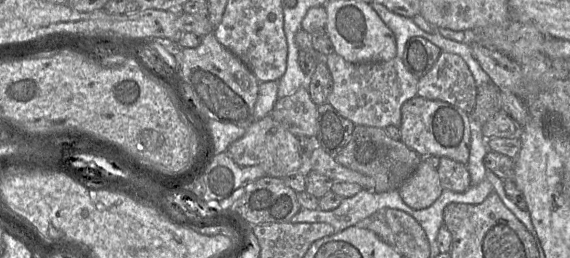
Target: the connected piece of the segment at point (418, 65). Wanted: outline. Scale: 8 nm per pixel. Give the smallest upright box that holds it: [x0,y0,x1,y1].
[402,37,442,78]

